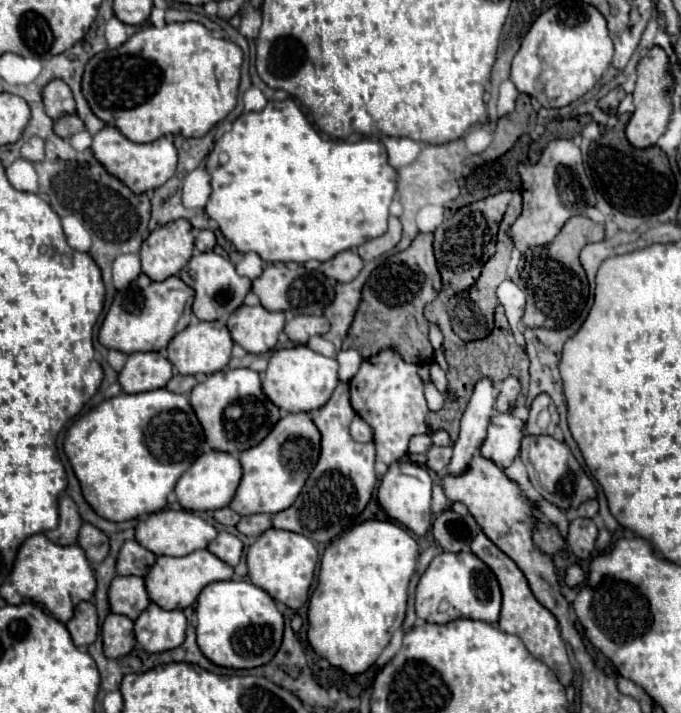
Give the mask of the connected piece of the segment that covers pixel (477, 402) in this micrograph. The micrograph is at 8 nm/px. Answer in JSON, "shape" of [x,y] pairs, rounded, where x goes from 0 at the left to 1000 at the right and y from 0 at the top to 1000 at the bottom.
{"shape":[[[708,530],[696,553],[690,558],[690,567],[678,583],[675,592],[675,612],[667,623],[667,640],[655,656],[655,665],[661,668],[678,668],[696,637],[705,634],[717,600],[717,589],[725,583],[725,564],[728,564],[728,547],[720,530]]]}

